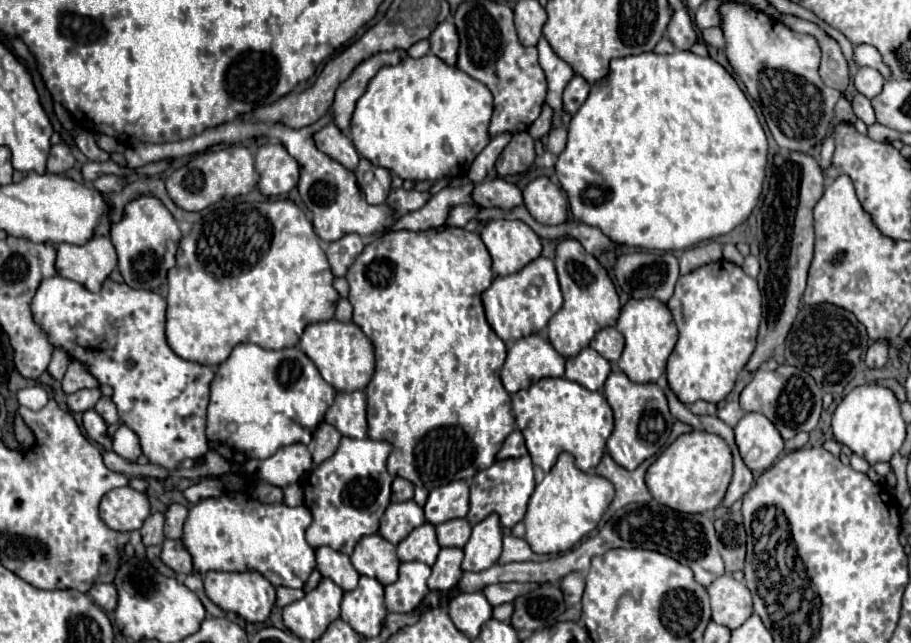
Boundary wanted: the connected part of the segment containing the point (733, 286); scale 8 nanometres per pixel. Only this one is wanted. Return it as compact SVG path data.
M722 259L682 275L668 309L678 327L678 341L668 359L668 385L684 405L698 399L718 403L734 387L738 373L748 363L760 323L760 289L742 267Z

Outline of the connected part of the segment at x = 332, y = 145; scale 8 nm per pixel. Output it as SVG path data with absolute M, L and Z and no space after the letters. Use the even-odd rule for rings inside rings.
M326 125L322 131L318 131L314 135L316 147L320 151L324 151L328 157L336 159L338 163L342 163L344 167L348 167L350 171L354 171L358 167L358 151L354 147L354 143L336 127L336 125Z

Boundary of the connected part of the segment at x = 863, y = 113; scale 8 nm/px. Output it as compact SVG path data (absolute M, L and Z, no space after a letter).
M856 95L854 101L852 101L852 107L854 107L854 113L858 119L862 119L866 125L874 125L876 123L876 115L872 111L872 103L870 99L866 99L864 95Z

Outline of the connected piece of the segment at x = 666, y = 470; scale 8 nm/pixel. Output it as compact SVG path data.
M706 431L680 435L646 471L646 483L652 497L680 513L714 511L726 495L732 481L732 453L726 441Z

